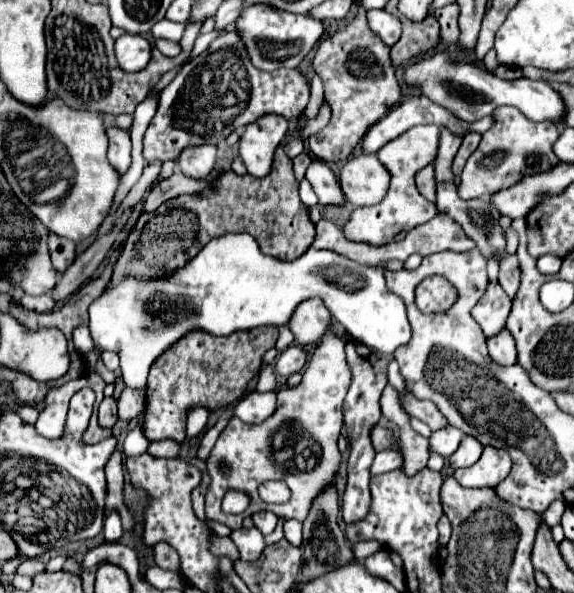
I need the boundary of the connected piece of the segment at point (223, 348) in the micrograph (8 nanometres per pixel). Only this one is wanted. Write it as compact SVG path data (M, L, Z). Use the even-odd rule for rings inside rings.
M275 327L235 331L227 337L215 337L201 329L185 333L151 365L147 383L147 417L143 425L145 437L149 441L175 439L181 443L185 439L185 409L189 405L203 405L217 411L235 403L243 395L249 379L257 373L263 353L275 347L275 341Z

